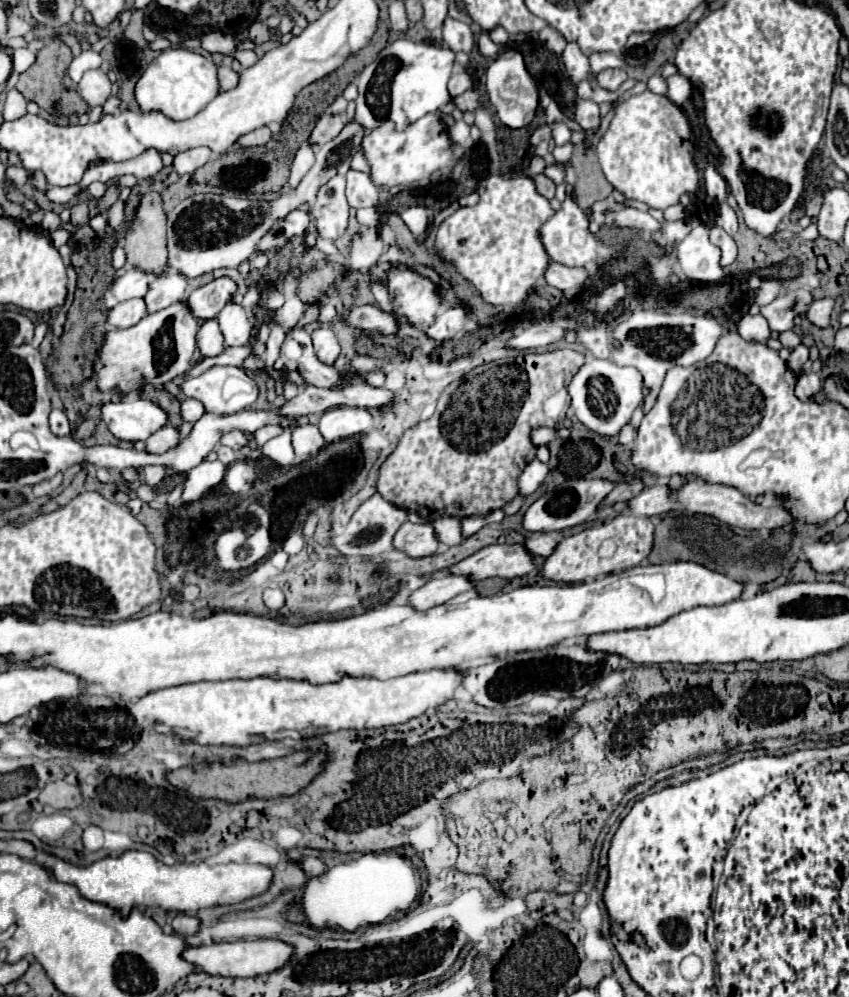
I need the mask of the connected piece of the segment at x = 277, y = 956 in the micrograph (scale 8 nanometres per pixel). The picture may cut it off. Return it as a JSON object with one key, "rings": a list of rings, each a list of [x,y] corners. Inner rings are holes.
{"rings":[[[258,939],[258,941],[234,941],[234,943],[212,943],[200,947],[186,947],[182,957],[200,967],[200,971],[208,975],[224,975],[224,977],[256,977],[276,967],[282,967],[292,955],[292,947],[276,941],[276,939]]]}

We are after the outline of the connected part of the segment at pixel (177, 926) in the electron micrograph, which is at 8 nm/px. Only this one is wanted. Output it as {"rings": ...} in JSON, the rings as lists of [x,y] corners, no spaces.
{"rings":[[[178,913],[174,919],[172,919],[172,927],[176,933],[188,937],[188,935],[194,935],[198,931],[198,919],[192,917],[192,915],[186,915],[186,913]]]}

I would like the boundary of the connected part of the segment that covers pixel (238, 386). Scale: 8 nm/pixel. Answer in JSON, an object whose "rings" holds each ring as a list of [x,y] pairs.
{"rings":[[[212,367],[198,377],[184,379],[180,383],[180,391],[184,397],[202,401],[208,413],[238,413],[248,405],[252,405],[258,397],[258,387],[254,377],[244,373],[244,369],[240,367]]]}

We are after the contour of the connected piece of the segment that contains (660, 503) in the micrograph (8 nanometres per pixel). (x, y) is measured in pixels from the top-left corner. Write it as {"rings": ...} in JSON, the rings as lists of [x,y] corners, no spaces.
{"rings":[[[696,478],[690,479],[686,485],[678,487],[678,489],[670,489],[668,485],[652,485],[648,489],[644,489],[640,495],[632,497],[628,501],[628,509],[632,515],[644,515],[644,517],[656,517],[662,513],[670,513],[676,509],[688,509],[694,513],[704,513],[710,517],[720,519],[722,523],[728,523],[732,527],[742,527],[742,529],[778,529],[790,521],[794,521],[780,505],[756,505],[750,497],[742,495],[740,491],[736,491],[734,487],[726,487],[726,485],[710,485]]]}

